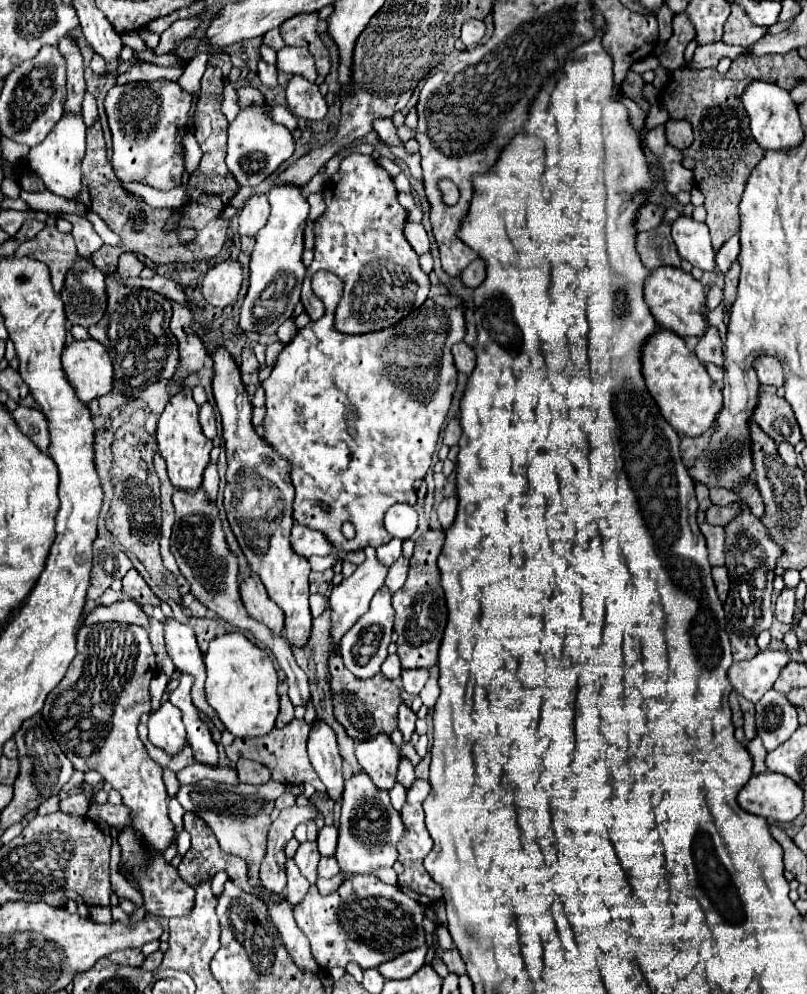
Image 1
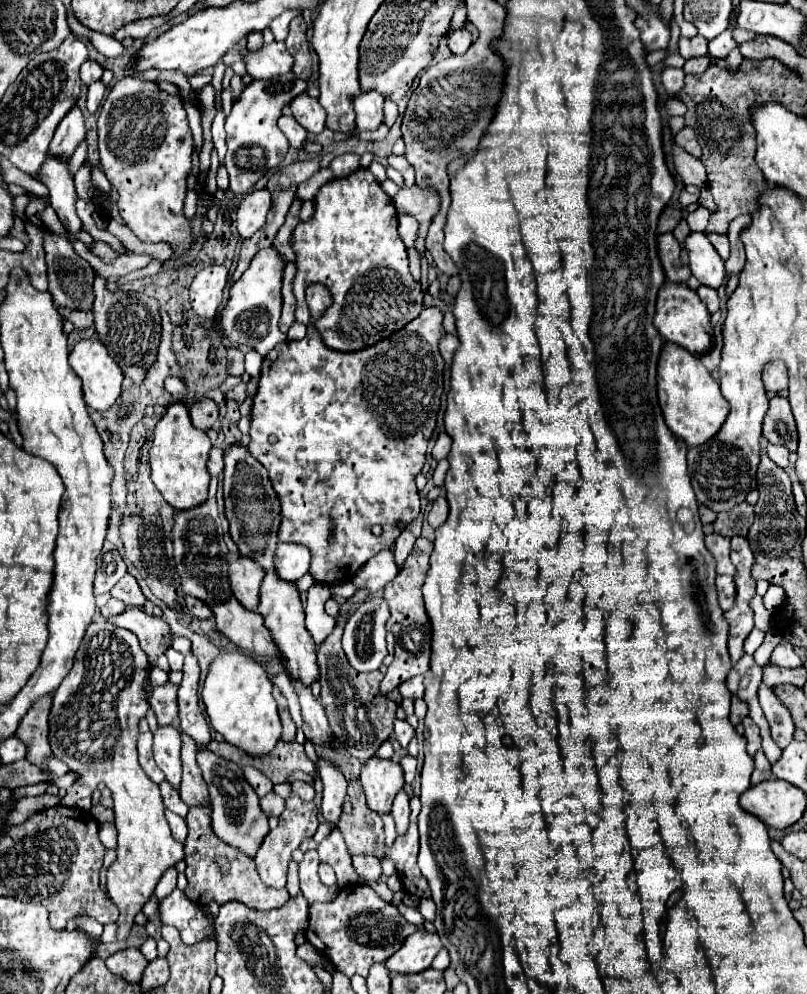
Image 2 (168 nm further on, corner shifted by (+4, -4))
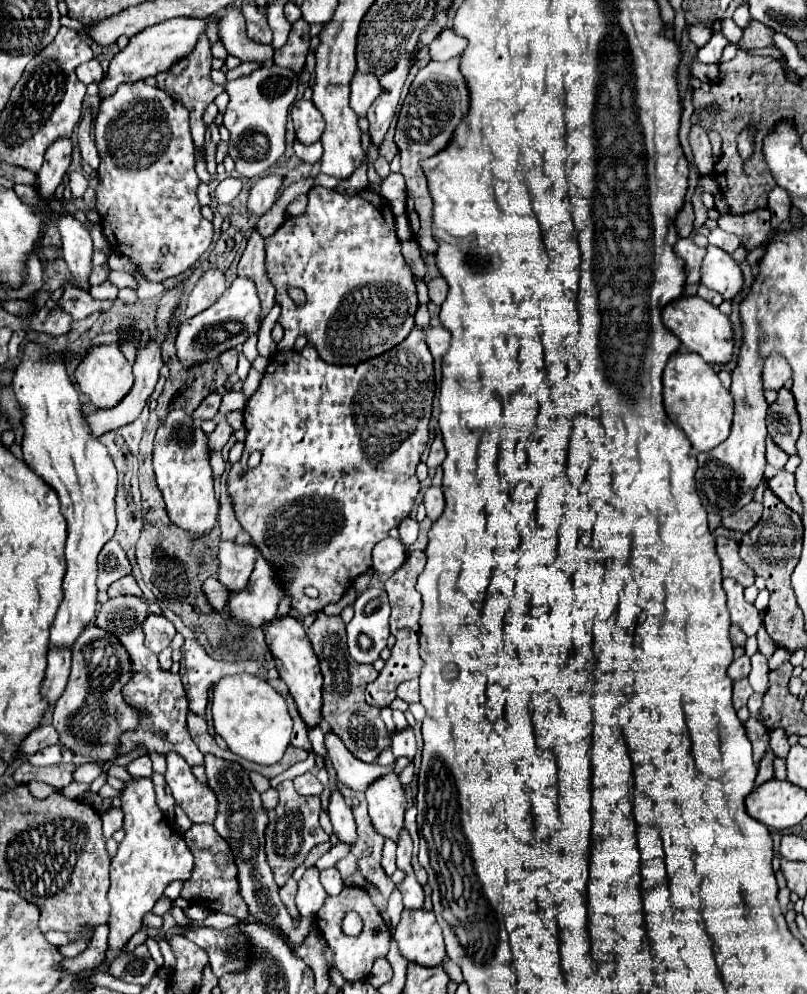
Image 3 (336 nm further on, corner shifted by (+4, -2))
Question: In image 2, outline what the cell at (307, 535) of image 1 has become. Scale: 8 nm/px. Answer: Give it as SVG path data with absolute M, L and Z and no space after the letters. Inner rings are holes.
M279 542L273 558L277 576L285 582L297 582L309 570L309 550L301 544Z

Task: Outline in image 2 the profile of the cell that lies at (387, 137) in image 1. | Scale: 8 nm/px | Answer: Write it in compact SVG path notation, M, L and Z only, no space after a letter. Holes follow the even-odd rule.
M375 90L371 92L361 92L355 102L355 114L357 114L357 130L377 130L379 124L383 122L383 102L385 98L377 94Z

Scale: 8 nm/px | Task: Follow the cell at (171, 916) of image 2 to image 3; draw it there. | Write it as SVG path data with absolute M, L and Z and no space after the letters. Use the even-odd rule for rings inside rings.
M183 926L183 936L209 954L211 970L217 978L227 972L245 968L245 936L237 928L227 928L227 932L213 930L209 926Z

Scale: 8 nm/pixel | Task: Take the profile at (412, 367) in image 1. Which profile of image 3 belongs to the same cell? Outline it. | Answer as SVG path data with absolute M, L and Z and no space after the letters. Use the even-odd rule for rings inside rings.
M413 328L411 334L391 350L369 358L365 362L359 362L355 366L339 366L339 364L325 364L321 356L317 354L317 348L309 342L303 350L277 350L273 356L269 356L269 366L263 374L263 380L257 388L257 392L247 400L245 406L245 428L247 428L247 440L245 440L245 452L239 462L235 462L229 470L229 494L233 498L235 514L241 526L251 534L255 546L263 552L265 558L271 560L277 568L283 570L285 580L285 592L293 596L291 606L295 606L299 612L319 612L325 604L337 602L347 588L353 586L353 580L361 574L365 574L371 568L371 550L377 542L389 536L391 528L397 528L401 520L405 520L415 504L417 492L419 492L419 480L415 476L415 468L421 460L421 454L425 450L425 444L429 440L429 420L431 420L431 404L435 396L435 370L433 370L433 356L429 352L429 346L425 344L425 328ZM261 452L261 464L257 468L249 468L247 460L249 454ZM307 588L315 588L317 596L311 598L307 594Z

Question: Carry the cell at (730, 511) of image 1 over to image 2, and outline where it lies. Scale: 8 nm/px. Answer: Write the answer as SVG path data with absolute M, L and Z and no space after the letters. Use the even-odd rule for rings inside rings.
M743 502L743 504L737 504L735 508L731 508L729 512L721 512L713 526L715 526L717 534L727 536L727 538L747 536L749 526L753 524L753 518L755 518L753 506Z

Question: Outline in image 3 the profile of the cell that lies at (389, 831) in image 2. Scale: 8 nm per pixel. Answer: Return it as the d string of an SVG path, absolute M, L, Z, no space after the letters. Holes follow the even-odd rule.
M385 838L385 848L383 848L383 860L381 860L381 864L383 864L387 876L391 876L397 870L397 866L395 866L395 846L397 844L391 838Z

